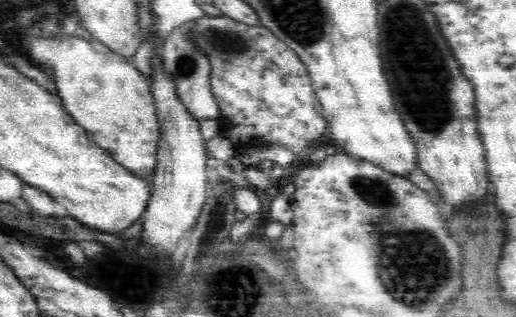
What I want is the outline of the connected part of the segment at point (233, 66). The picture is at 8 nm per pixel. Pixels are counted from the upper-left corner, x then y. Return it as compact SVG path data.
M203 16L199 20L195 20L197 28L193 30L192 42L196 43L196 48L204 52L205 57L209 59L211 63L212 73L210 74L210 85L213 96L216 98L216 103L220 106L219 120L222 122L224 130L223 134L233 143L234 156L237 152L243 152L245 148L261 148L261 146L269 146L269 144L280 144L283 148L294 152L298 157L301 155L307 155L309 151L313 149L314 144L320 141L324 141L327 137L328 122L322 115L322 106L319 99L316 97L311 79L309 78L309 72L302 65L298 55L293 52L283 41L273 35L271 30L268 30L265 26L248 26L243 22L232 20L227 16Z

